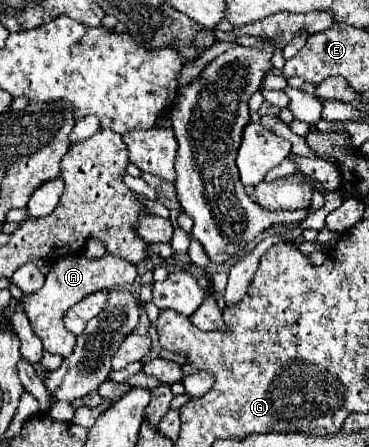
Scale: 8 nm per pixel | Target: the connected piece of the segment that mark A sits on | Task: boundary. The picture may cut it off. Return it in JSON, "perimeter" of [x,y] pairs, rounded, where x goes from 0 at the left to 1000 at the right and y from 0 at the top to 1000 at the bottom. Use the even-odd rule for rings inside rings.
{"perimeter":[[[192,568],[192,573],[171,573],[160,582],[144,586],[122,635],[106,653],[95,658],[68,658],[57,671],[57,689],[89,734],[89,743],[111,756],[117,779],[127,787],[160,792],[160,796],[182,796],[198,774],[203,774],[203,747],[182,743],[182,734],[171,734],[171,707],[176,698],[209,680],[220,667],[230,667],[236,658],[252,658],[263,649],[301,649],[304,644],[328,642],[333,638],[352,638],[360,626],[371,622],[371,600],[366,591],[290,568],[268,582],[241,582],[220,568]]]}

